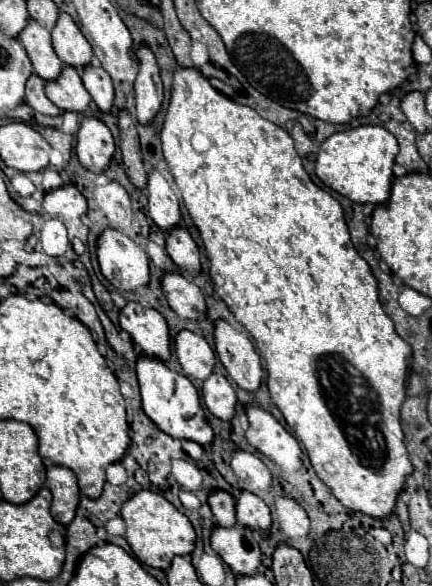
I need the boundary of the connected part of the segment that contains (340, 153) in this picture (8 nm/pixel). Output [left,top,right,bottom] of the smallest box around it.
[315,125,399,203]

